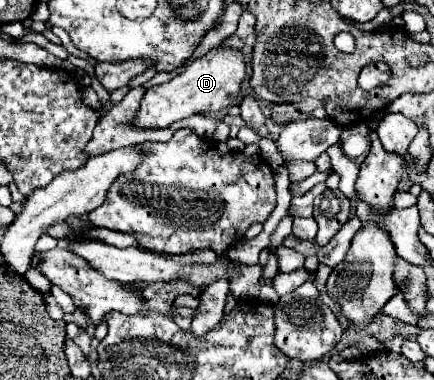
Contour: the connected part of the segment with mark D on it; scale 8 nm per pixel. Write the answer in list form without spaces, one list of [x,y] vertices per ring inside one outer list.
[[[215,47],[207,55],[195,59],[181,75],[173,77],[169,83],[147,89],[131,125],[135,129],[165,129],[171,123],[191,117],[195,113],[217,113],[237,103],[243,77],[245,77],[243,55],[239,51]]]

